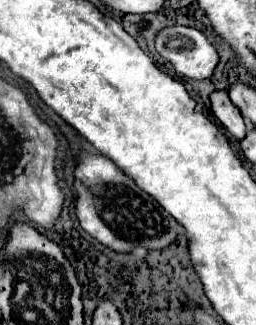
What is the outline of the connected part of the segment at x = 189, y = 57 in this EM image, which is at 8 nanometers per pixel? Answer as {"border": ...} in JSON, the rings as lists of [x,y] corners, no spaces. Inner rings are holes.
{"border":[[[166,26],[156,34],[156,52],[166,58],[178,74],[206,80],[218,66],[218,52],[208,38],[188,26]]]}

